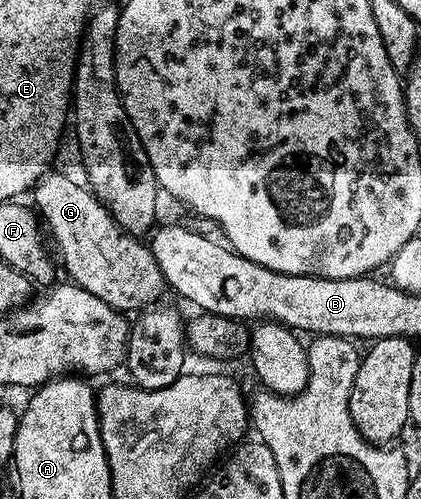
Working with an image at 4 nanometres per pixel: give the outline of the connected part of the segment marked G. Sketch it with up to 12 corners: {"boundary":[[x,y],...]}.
{"boundary":[[81,181],[32,190],[74,285],[123,312],[168,290],[141,237]]}

